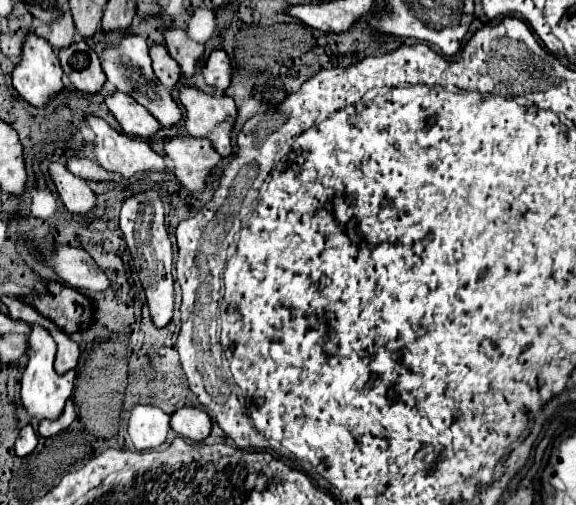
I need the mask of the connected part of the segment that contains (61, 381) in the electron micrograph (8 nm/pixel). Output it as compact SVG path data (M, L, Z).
M33 328L29 336L29 352L27 352L29 362L21 378L21 400L27 412L37 420L57 418L63 412L67 398L73 394L75 372L65 372L65 374L55 372L53 368L55 352L57 352L57 344L53 344L53 338L49 336L49 332L45 332L45 328Z

